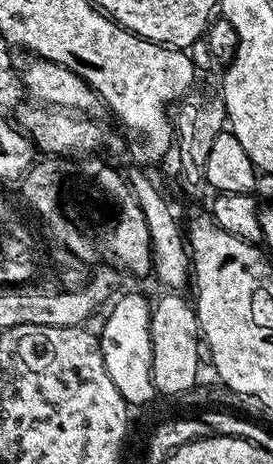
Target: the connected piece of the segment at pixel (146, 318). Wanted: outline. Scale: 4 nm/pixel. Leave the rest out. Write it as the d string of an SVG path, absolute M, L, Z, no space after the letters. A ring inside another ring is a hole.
M124 295L118 299L111 304L112 312L107 312L104 328L98 338L102 361L106 365L106 373L110 373L110 381L114 381L125 403L136 408L158 395L152 380L152 307L140 295Z

